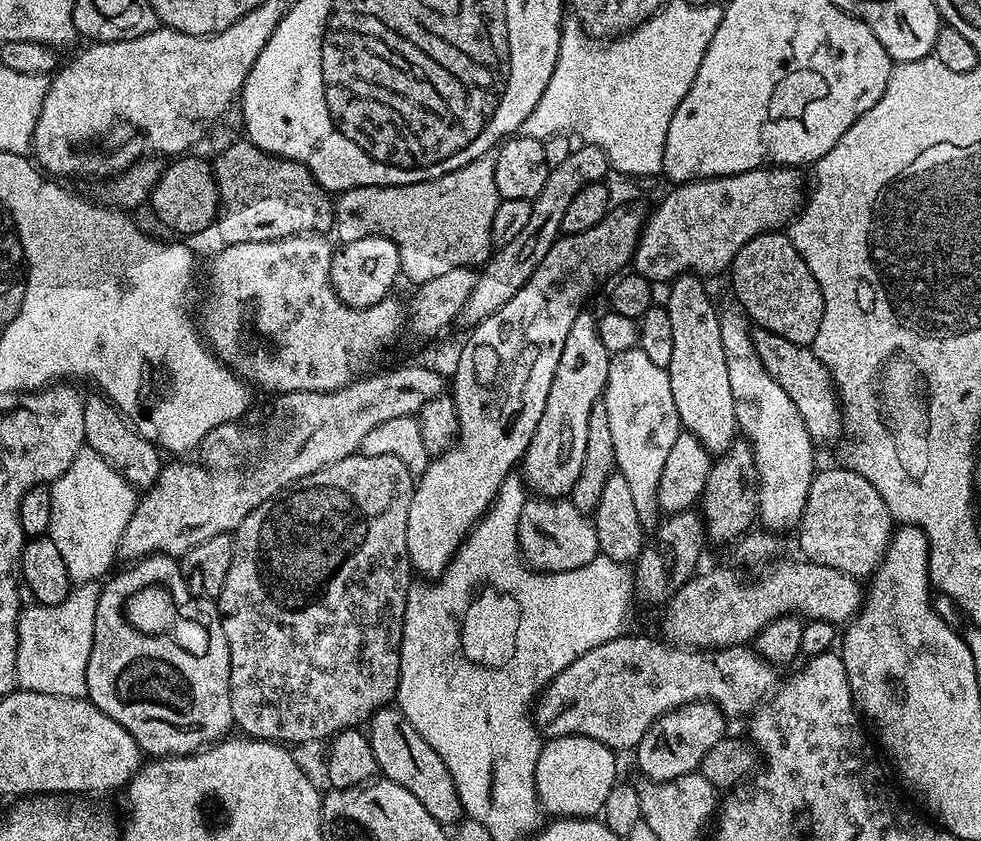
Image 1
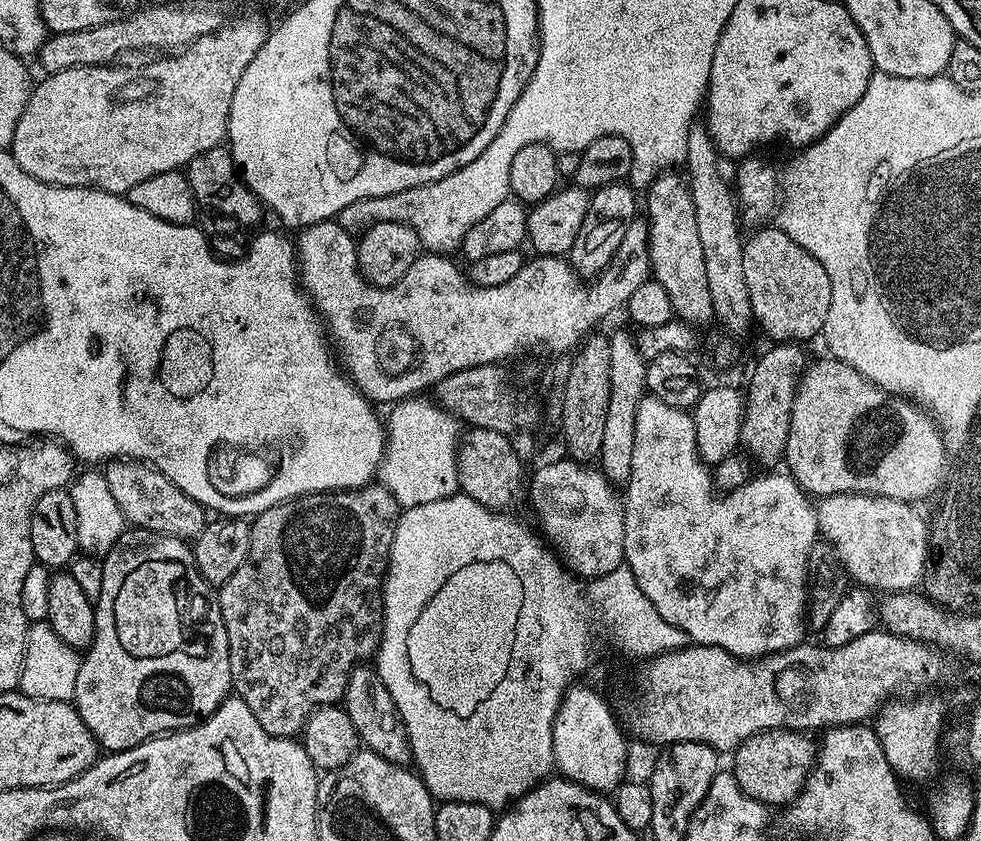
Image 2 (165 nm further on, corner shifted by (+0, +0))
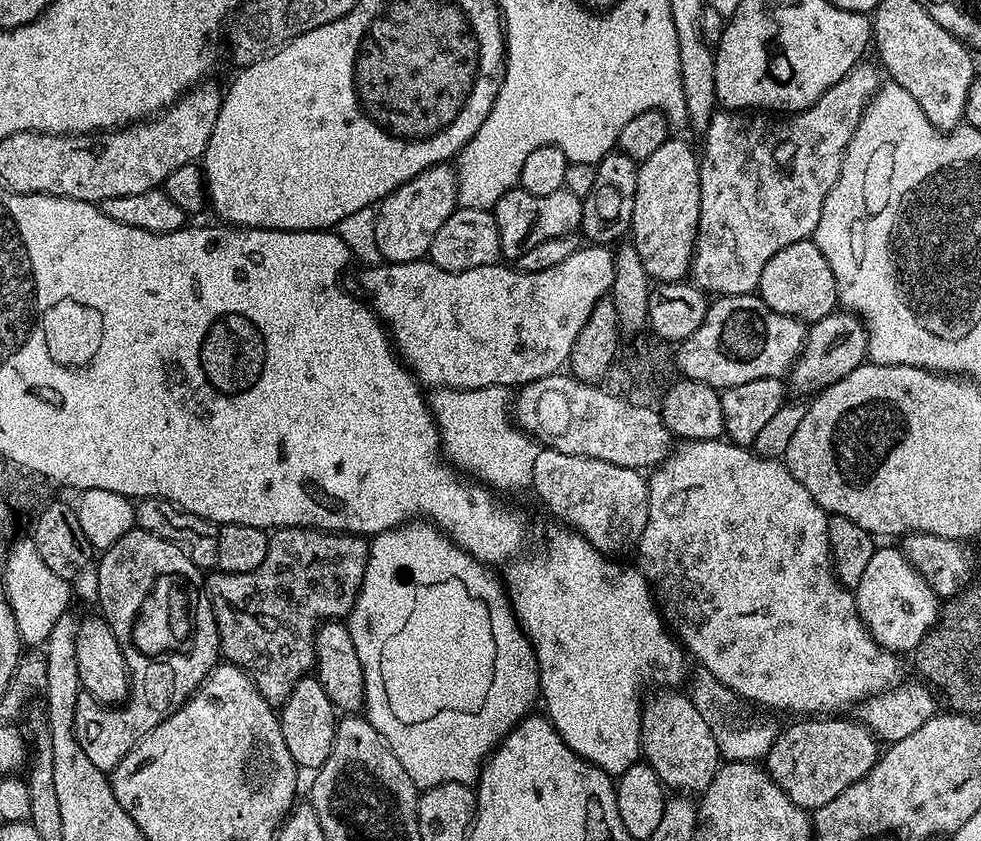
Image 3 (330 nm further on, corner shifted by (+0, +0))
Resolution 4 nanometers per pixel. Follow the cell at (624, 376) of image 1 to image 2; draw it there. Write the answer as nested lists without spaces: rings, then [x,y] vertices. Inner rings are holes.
[[[644,395],[638,406],[638,418],[634,418],[634,463],[630,466],[630,478],[626,485],[628,496],[626,492],[626,499],[623,501],[624,564],[634,574],[638,586],[642,586],[642,594],[646,594],[650,602],[654,602],[654,610],[658,610],[658,614],[662,614],[662,618],[666,618],[670,626],[678,626],[678,630],[682,630],[682,634],[686,634],[692,644],[721,648],[742,660],[758,660],[762,656],[772,656],[776,652],[784,652],[787,648],[795,648],[797,644],[805,643],[806,609],[810,603],[808,559],[810,550],[818,543],[820,536],[816,504],[810,499],[809,493],[805,492],[791,475],[760,475],[749,480],[747,484],[738,486],[733,492],[712,496],[714,476],[709,465],[705,464],[704,459],[698,454],[698,442],[691,411],[666,406],[666,402],[662,402],[657,396]]]

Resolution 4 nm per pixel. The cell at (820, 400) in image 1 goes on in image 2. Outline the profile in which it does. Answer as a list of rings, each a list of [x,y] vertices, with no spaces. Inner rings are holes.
[[[835,358],[827,359],[809,363],[796,388],[783,459],[792,479],[816,498],[857,492],[915,502],[919,496],[928,494],[940,476],[941,448],[924,409],[905,397],[874,386],[854,366],[846,366],[846,362]]]

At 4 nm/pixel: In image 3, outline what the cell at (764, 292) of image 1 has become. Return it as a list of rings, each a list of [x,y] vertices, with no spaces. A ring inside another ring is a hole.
[[[810,238],[783,247],[766,262],[758,295],[770,310],[778,310],[778,314],[793,316],[801,322],[821,320],[838,308],[834,270],[830,270],[830,262],[822,258],[822,250]]]

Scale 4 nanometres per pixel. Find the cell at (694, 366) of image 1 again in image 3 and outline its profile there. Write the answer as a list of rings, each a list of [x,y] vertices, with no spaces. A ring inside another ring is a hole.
[[[669,138],[650,154],[650,158],[639,161],[638,190],[634,190],[634,210],[630,242],[646,266],[646,274],[656,282],[680,282],[689,275],[692,266],[692,251],[696,248],[698,218],[700,217],[700,161],[697,149],[692,149],[684,140]]]

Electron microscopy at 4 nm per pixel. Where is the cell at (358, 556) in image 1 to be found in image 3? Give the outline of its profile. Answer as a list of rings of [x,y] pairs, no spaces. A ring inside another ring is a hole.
[[[277,528],[269,535],[266,559],[263,560],[262,566],[258,566],[258,570],[250,570],[242,574],[216,570],[207,577],[206,587],[210,598],[210,606],[216,615],[216,625],[220,635],[220,651],[223,659],[243,670],[254,682],[254,686],[258,686],[258,694],[262,694],[262,698],[266,698],[268,704],[273,706],[284,704],[286,698],[290,698],[290,690],[294,690],[294,686],[298,686],[302,677],[309,675],[315,669],[316,631],[320,629],[321,624],[330,620],[340,620],[347,617],[348,613],[352,611],[356,595],[360,593],[362,578],[366,570],[368,546],[369,541],[365,537],[354,536],[351,532],[320,532],[316,528]]]

